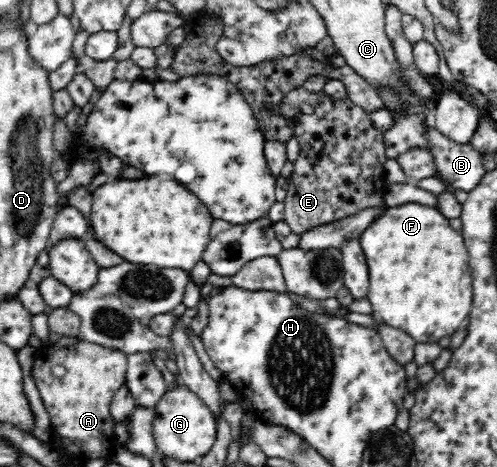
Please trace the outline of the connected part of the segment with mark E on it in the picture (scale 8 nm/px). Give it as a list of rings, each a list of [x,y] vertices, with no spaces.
[[[301,86],[285,93],[285,97],[282,99],[281,116],[293,121],[294,143],[300,147],[299,157],[297,157],[297,161],[294,161],[294,170],[288,178],[290,186],[283,202],[285,206],[284,221],[289,224],[292,233],[301,235],[314,229],[318,225],[325,225],[327,223],[343,220],[345,217],[355,216],[362,210],[368,209],[368,207],[379,207],[379,210],[383,210],[384,207],[386,207],[384,190],[387,181],[385,178],[385,171],[383,170],[383,164],[387,161],[386,145],[384,142],[383,131],[374,127],[370,120],[369,112],[362,107],[355,105],[348,97],[337,100],[329,97],[324,90],[321,90],[320,92],[309,92]]]

